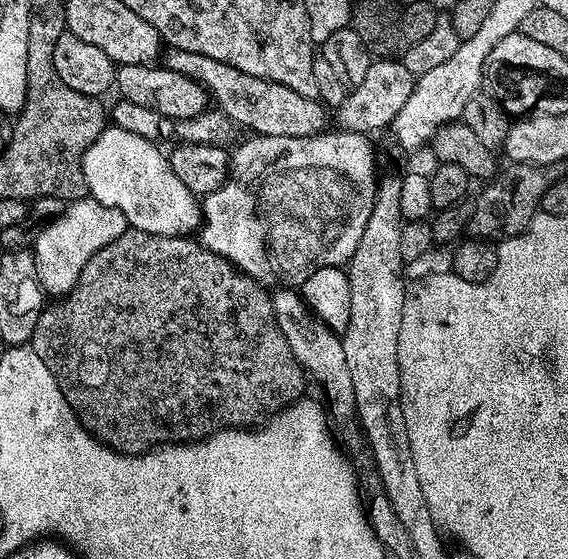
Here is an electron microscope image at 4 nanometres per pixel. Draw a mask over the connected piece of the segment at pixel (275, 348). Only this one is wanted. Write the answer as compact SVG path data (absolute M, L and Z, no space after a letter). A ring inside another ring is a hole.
M129 227L127 232L114 238L114 242L98 250L98 254L94 254L90 262L86 262L74 290L53 304L56 304L53 308L52 305L45 307L43 314L38 318L38 326L34 326L30 346L38 354L40 363L50 370L50 374L54 374L66 402L70 402L84 427L101 444L106 444L117 452L147 452L149 448L162 444L202 440L205 436L213 436L215 432L220 432L224 428L253 429L264 426L273 416L283 412L305 395L306 372L290 350L290 345L278 326L269 289L260 281L253 280L251 276L246 276L233 268L231 262L214 254L195 239L150 234Z

